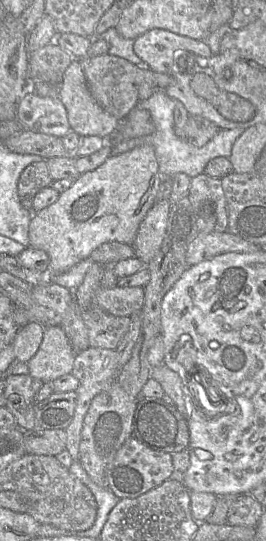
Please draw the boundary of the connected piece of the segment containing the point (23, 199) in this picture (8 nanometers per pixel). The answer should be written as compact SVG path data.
M41 160L25 168L18 180L18 196L21 205L32 212L34 197L42 189L50 187L52 183L46 160Z

